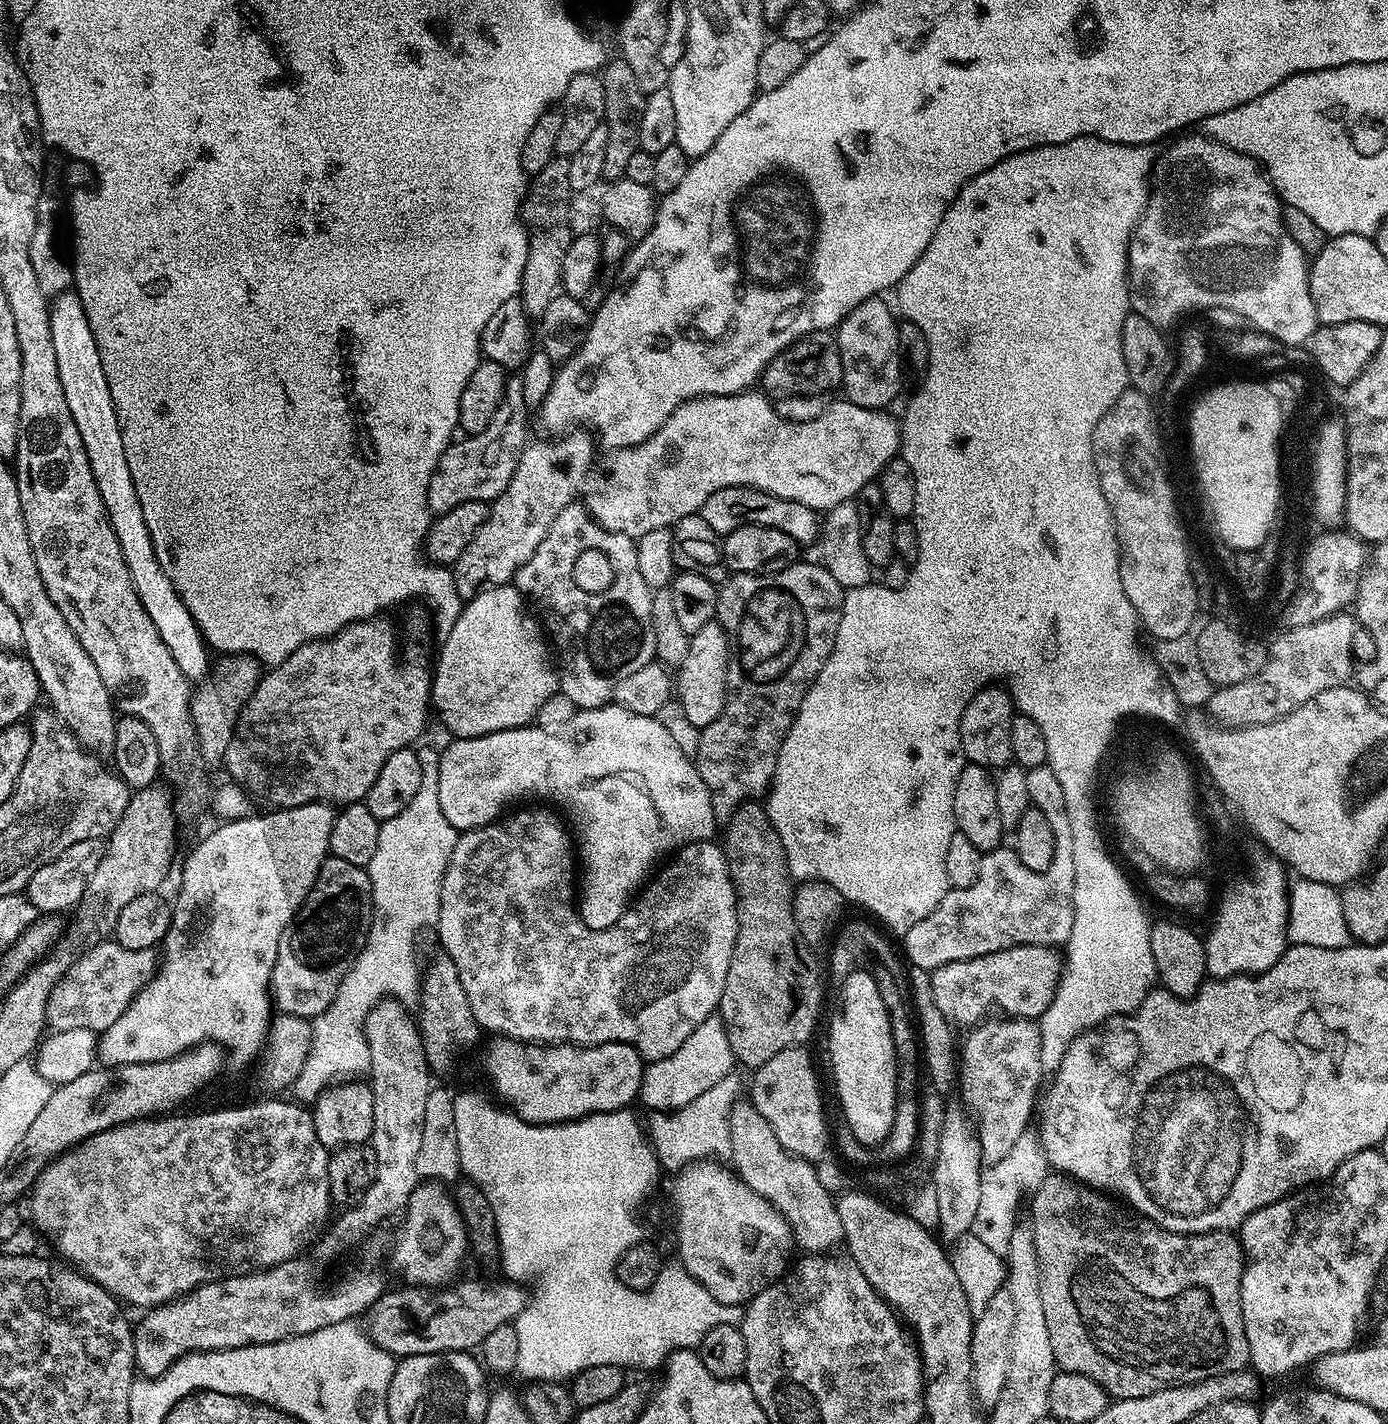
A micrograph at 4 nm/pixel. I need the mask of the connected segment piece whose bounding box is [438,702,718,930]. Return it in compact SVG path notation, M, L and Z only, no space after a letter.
M613 702L605 704L603 708L586 708L577 711L576 716L570 718L570 722L566 722L561 728L555 730L539 726L525 726L511 728L505 732L491 732L485 736L456 738L451 742L453 744L448 749L440 752L440 765L438 766L438 802L442 805L442 814L446 814L446 822L450 822L450 826L454 826L457 830L480 828L483 824L491 824L501 815L500 808L506 807L511 800L516 800L519 796L526 795L527 792L532 796L545 796L546 799L553 800L557 804L555 807L563 813L574 832L574 827L576 827L575 835L578 840L578 835L580 835L580 840L584 843L581 848L580 845L578 848L578 856L582 861L582 879L578 884L578 911L582 922L586 922L586 926L590 926L590 930L606 930L610 926L614 926L618 922L618 918L622 918L622 914L629 908L637 893L641 891L642 885L649 879L650 873L653 871L652 863L655 860L663 861L665 857L683 848L685 844L696 844L700 840L712 840L715 837L718 821L714 814L714 806L706 782L702 782L695 763L678 748L678 744L659 724L655 716L634 714Z

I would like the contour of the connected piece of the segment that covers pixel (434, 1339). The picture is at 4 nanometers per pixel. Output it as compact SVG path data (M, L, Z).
M460 1280L437 1292L422 1286L400 1288L385 1291L364 1315L364 1329L369 1338L394 1358L471 1351L479 1347L495 1327L515 1321L528 1301L527 1291L510 1280L502 1280L500 1284Z

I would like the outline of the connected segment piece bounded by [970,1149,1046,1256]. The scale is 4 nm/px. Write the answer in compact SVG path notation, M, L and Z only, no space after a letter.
M1013 1149L1010 1154L998 1162L987 1165L981 1173L981 1197L978 1198L978 1212L975 1214L975 1222L971 1226L971 1235L980 1242L985 1243L990 1250L1000 1255L1007 1255L1010 1238L1017 1227L1016 1212L1022 1196L1022 1188L1035 1187L1045 1177L1045 1171L1036 1162L1027 1164L1020 1160L1020 1152Z

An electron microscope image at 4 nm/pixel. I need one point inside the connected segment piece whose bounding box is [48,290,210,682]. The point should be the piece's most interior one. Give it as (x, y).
(80, 370)

